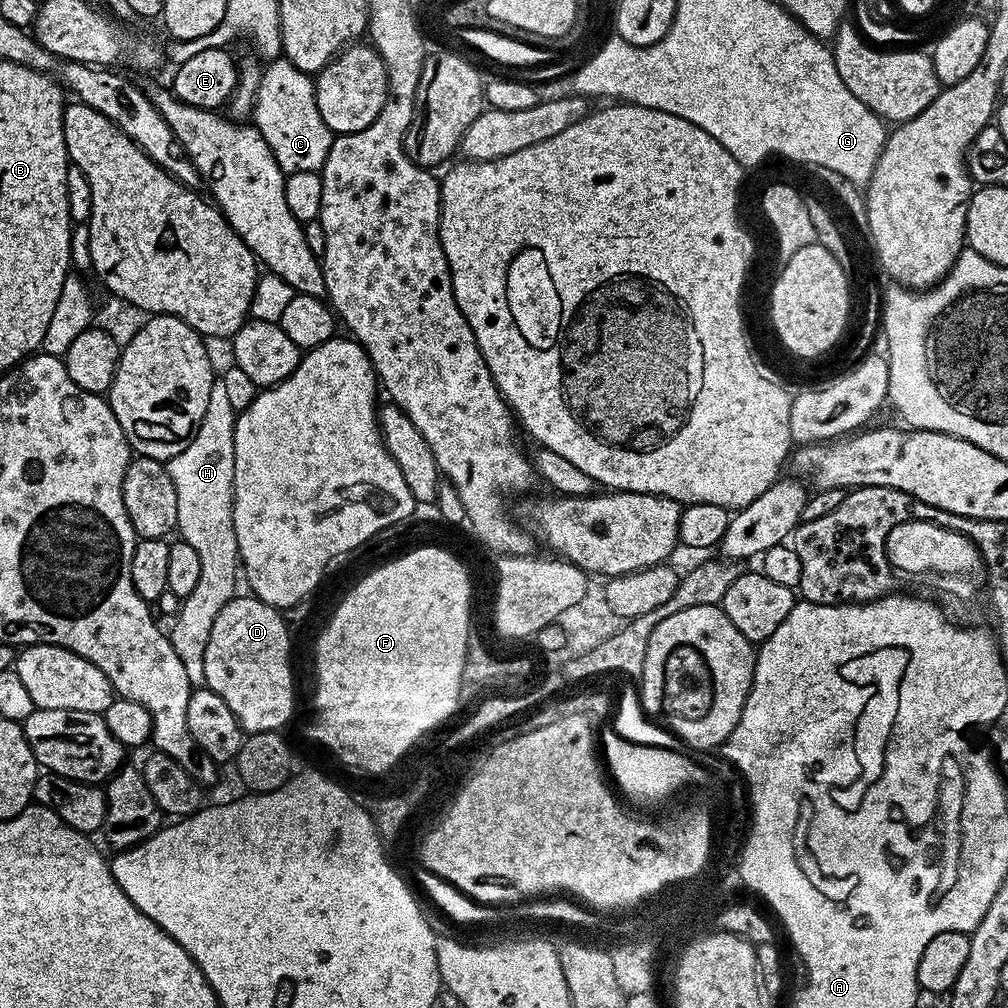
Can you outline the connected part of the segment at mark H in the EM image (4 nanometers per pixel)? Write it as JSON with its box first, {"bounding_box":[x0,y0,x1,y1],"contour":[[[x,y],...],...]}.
{"bounding_box":[166,382,242,689],"contour":[[[220,382],[213,383],[212,389],[210,390],[210,403],[206,405],[206,415],[203,416],[202,422],[198,426],[198,430],[194,434],[194,438],[190,442],[190,446],[186,446],[186,450],[182,450],[182,454],[178,454],[174,458],[170,458],[166,461],[166,467],[168,473],[170,474],[170,478],[174,482],[174,490],[178,490],[178,522],[176,523],[176,532],[178,533],[179,539],[185,540],[186,542],[190,542],[190,546],[194,551],[198,553],[198,559],[202,561],[198,566],[198,582],[194,585],[194,590],[189,594],[189,596],[183,597],[182,603],[184,604],[180,608],[180,620],[176,620],[172,624],[172,628],[170,627],[170,639],[172,641],[172,645],[174,646],[174,654],[178,654],[178,658],[182,661],[182,666],[186,670],[186,678],[190,678],[190,682],[192,683],[193,689],[205,687],[204,683],[204,671],[206,670],[206,642],[210,642],[210,630],[214,627],[214,618],[218,618],[218,614],[222,611],[222,606],[226,606],[226,602],[230,602],[233,596],[237,595],[238,588],[236,588],[236,576],[238,580],[238,573],[241,571],[242,565],[240,562],[240,551],[238,550],[238,538],[234,534],[234,518],[232,517],[232,483],[234,482],[234,430],[236,429],[236,418],[238,415],[238,408],[235,408],[232,405],[232,396],[228,393],[228,388],[224,384],[220,384]]]}

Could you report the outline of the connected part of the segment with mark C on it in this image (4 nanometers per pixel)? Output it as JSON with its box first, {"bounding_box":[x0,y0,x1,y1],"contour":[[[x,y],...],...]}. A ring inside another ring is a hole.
{"bounding_box":[252,56,336,174],"contour":[[[283,56],[266,64],[261,71],[252,122],[268,142],[274,158],[286,174],[320,171],[336,137],[318,111],[313,77],[298,70]]]}

